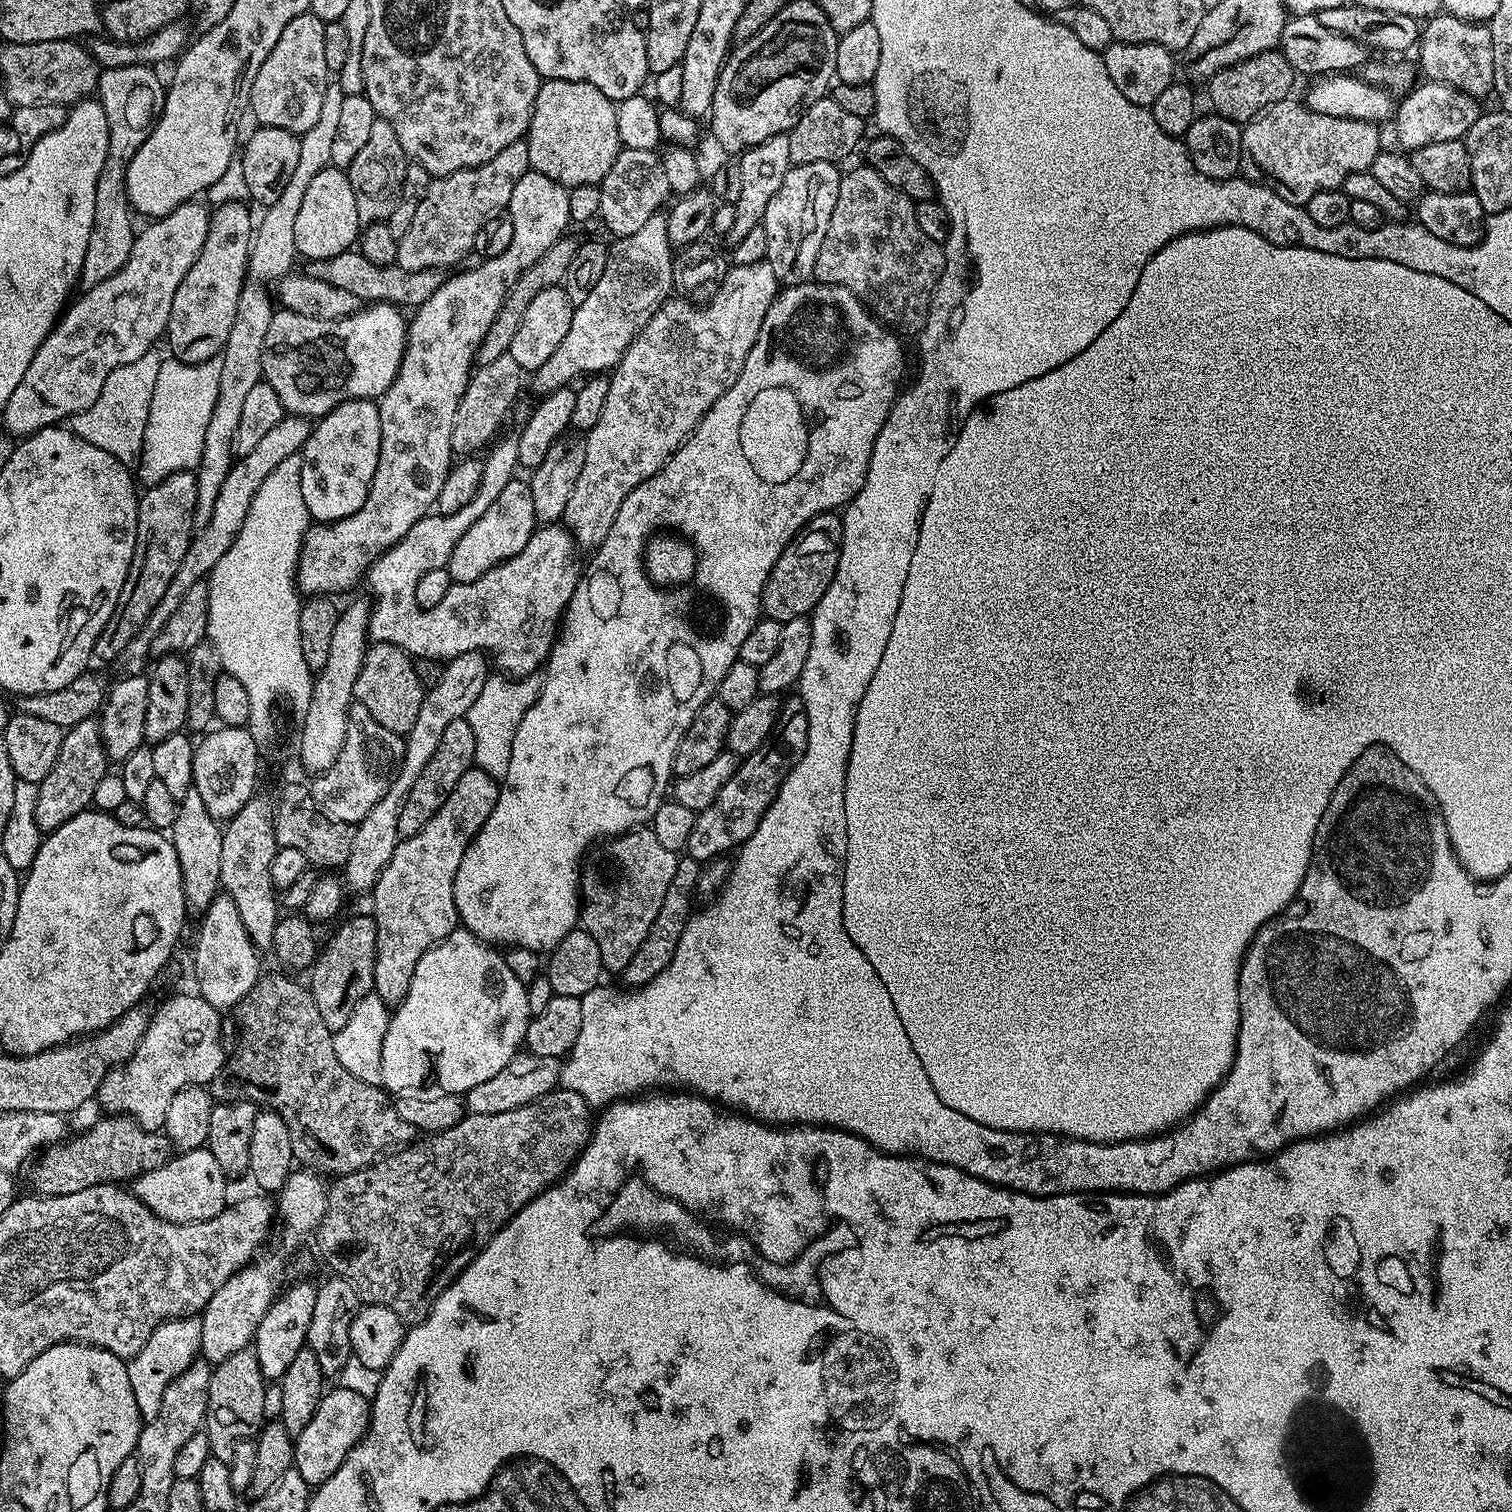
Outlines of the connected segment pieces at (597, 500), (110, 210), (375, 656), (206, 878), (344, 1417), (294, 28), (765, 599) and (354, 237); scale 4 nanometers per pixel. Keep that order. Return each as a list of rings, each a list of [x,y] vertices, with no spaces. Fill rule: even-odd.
[[[754,262],[750,266],[729,267],[723,282],[716,289],[716,294],[710,302],[701,306],[687,298],[669,298],[650,318],[650,322],[646,322],[644,329],[632,339],[632,345],[624,351],[624,357],[620,359],[615,368],[611,369],[606,406],[602,406],[602,418],[598,418],[598,426],[594,426],[586,434],[582,474],[578,474],[578,482],[574,482],[574,494],[570,494],[570,502],[566,502],[562,524],[572,533],[581,549],[595,550],[599,548],[600,543],[606,538],[606,534],[610,534],[610,526],[614,526],[614,518],[618,518],[618,510],[622,510],[622,502],[626,502],[626,498],[638,485],[649,480],[684,445],[684,441],[700,425],[700,419],[707,414],[710,406],[714,406],[714,402],[718,402],[718,398],[722,398],[722,394],[726,394],[726,390],[730,390],[730,386],[734,386],[738,374],[742,374],[742,366],[746,362],[748,352],[758,338],[758,330],[762,330],[762,318],[766,318],[766,310],[770,310],[770,306],[781,287],[782,285],[777,280],[774,270],[766,262]]]
[[[131,64],[106,68],[100,73],[98,99],[106,110],[106,122],[110,126],[110,146],[102,174],[98,174],[98,186],[94,186],[94,226],[90,226],[90,242],[86,242],[86,258],[82,258],[79,283],[85,289],[92,288],[118,273],[130,258],[131,246],[137,233],[132,230],[134,209],[128,201],[126,170],[138,154],[138,146],[150,138],[156,120],[164,105],[165,81],[155,67]]]
[[[376,642],[369,647],[362,670],[358,674],[358,682],[354,682],[355,703],[366,706],[366,710],[370,710],[370,714],[374,714],[374,718],[382,722],[382,726],[386,726],[386,730],[406,734],[418,718],[426,684],[420,681],[412,664],[415,664],[413,657],[398,646]]]
[[[193,790],[180,801],[178,818],[174,818],[170,829],[170,839],[178,854],[178,862],[182,870],[188,916],[199,918],[221,891],[220,875],[222,874],[222,824],[221,821],[213,818],[210,810],[206,810],[206,802],[202,802],[202,794]]]
[[[341,1386],[329,1387],[325,1391],[322,1402],[318,1402],[318,1410],[314,1410],[314,1418],[302,1434],[294,1437],[296,1446],[296,1462],[294,1467],[302,1478],[306,1478],[309,1486],[319,1486],[326,1482],[342,1466],[344,1459],[354,1450],[354,1446],[366,1434],[370,1415],[370,1400],[352,1390]]]
[[[311,10],[298,14],[282,30],[278,42],[274,42],[274,50],[266,54],[266,62],[258,70],[248,95],[248,108],[256,115],[256,124],[266,128],[281,128],[294,133],[310,130],[314,122],[318,122],[318,114],[322,111],[322,98],[326,98],[326,90],[330,83],[330,73],[324,57],[325,21],[319,20]]]
[[[821,512],[812,520],[811,527],[789,542],[786,550],[782,550],[760,595],[760,607],[767,619],[783,622],[790,618],[808,616],[816,609],[822,594],[826,594],[826,586],[830,586],[834,574],[840,568],[840,541],[837,533],[832,533],[828,528],[839,529],[841,524],[841,517],[836,512]]]
[[[327,167],[318,170],[318,175],[310,182],[298,218],[294,222],[294,246],[305,261],[329,260],[349,251],[357,243],[362,231],[358,218],[358,202],[354,202],[354,186],[343,168]]]

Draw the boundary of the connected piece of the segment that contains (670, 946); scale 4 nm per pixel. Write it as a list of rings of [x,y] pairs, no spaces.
[[[686,854],[677,859],[674,879],[670,883],[669,889],[666,890],[666,896],[662,902],[662,910],[660,910],[656,920],[654,920],[646,938],[644,938],[644,942],[642,942],[622,973],[622,978],[630,984],[628,985],[629,987],[637,988],[648,984],[670,964],[671,958],[674,958],[678,939],[684,933],[684,926],[688,918],[686,911],[689,910],[692,898],[697,893],[701,871],[701,863],[691,856]]]

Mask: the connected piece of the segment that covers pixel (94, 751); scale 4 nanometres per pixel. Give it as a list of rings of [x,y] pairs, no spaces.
[[[99,719],[83,720],[67,729],[62,750],[58,750],[58,762],[54,762],[50,774],[46,774],[44,781],[39,784],[38,806],[34,808],[34,818],[41,833],[50,833],[62,826],[62,822],[70,822],[70,818],[74,818],[79,812],[89,811],[94,790],[98,790],[98,782],[109,775],[108,767],[110,761],[102,742]]]

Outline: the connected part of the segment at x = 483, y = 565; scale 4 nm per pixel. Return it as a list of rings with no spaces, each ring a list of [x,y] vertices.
[[[514,478],[506,486],[506,490],[499,495],[486,514],[465,531],[457,544],[447,553],[446,567],[453,584],[465,584],[482,578],[494,566],[498,566],[503,560],[514,558],[526,542],[530,542],[533,532],[536,531],[536,515],[534,514],[534,498],[530,498],[530,490],[527,483],[520,478]]]

